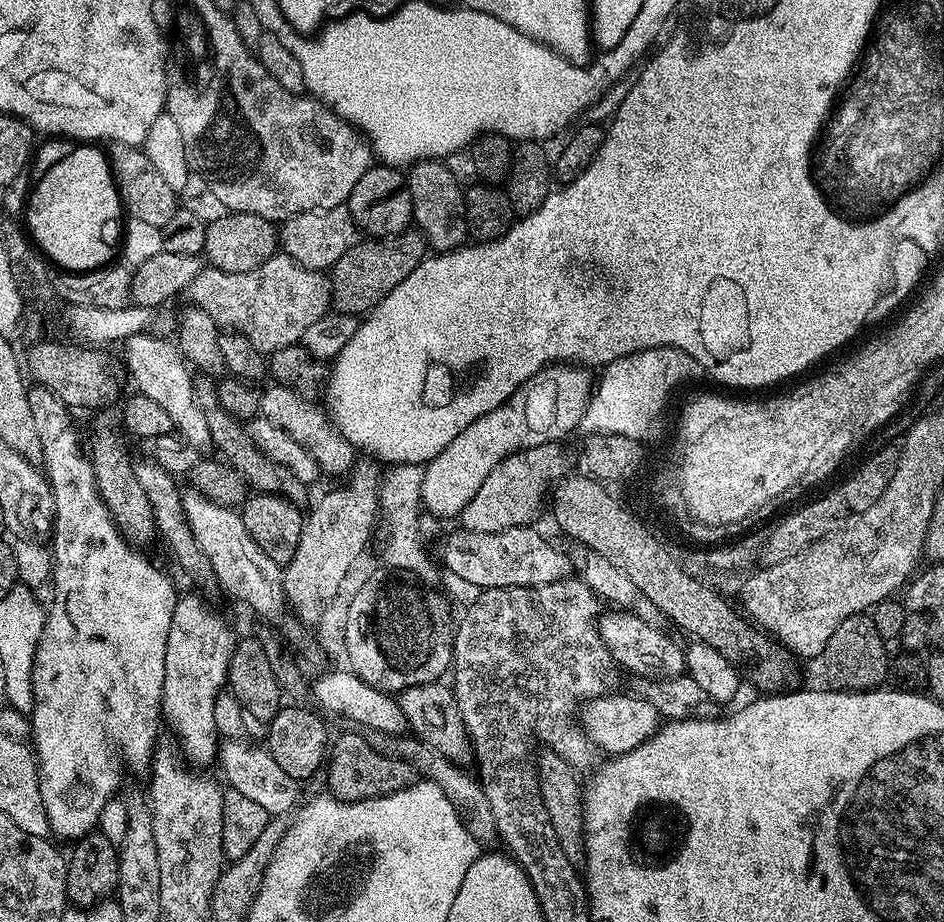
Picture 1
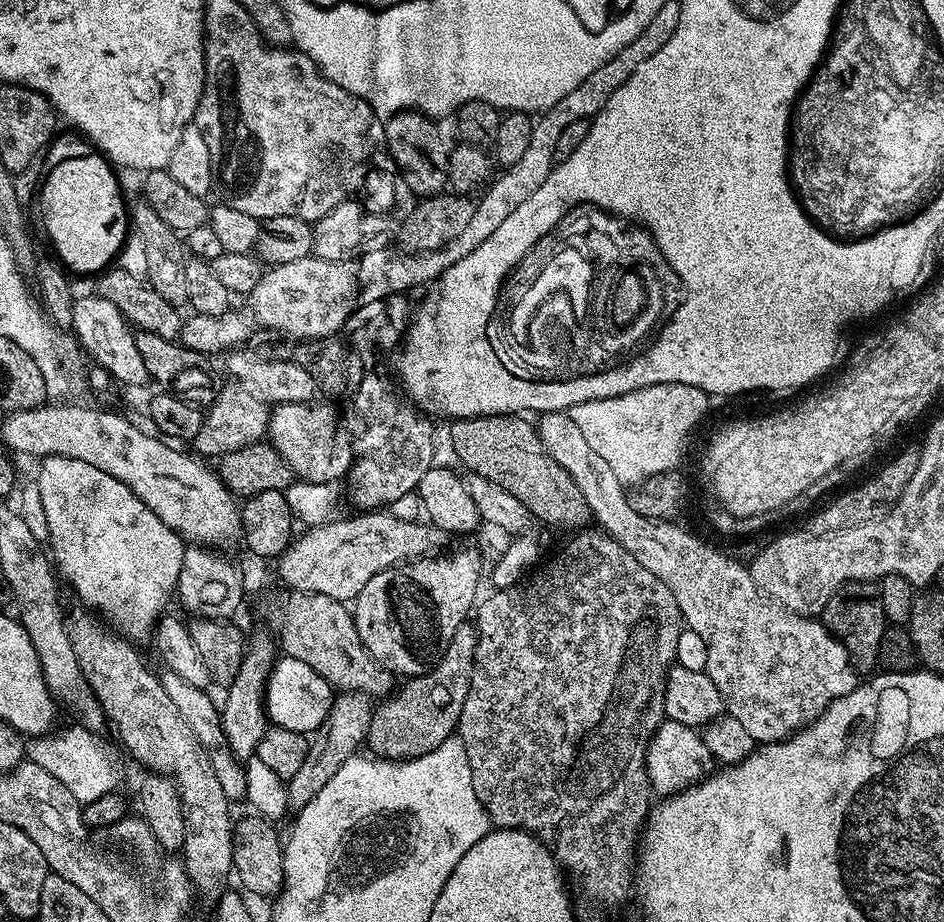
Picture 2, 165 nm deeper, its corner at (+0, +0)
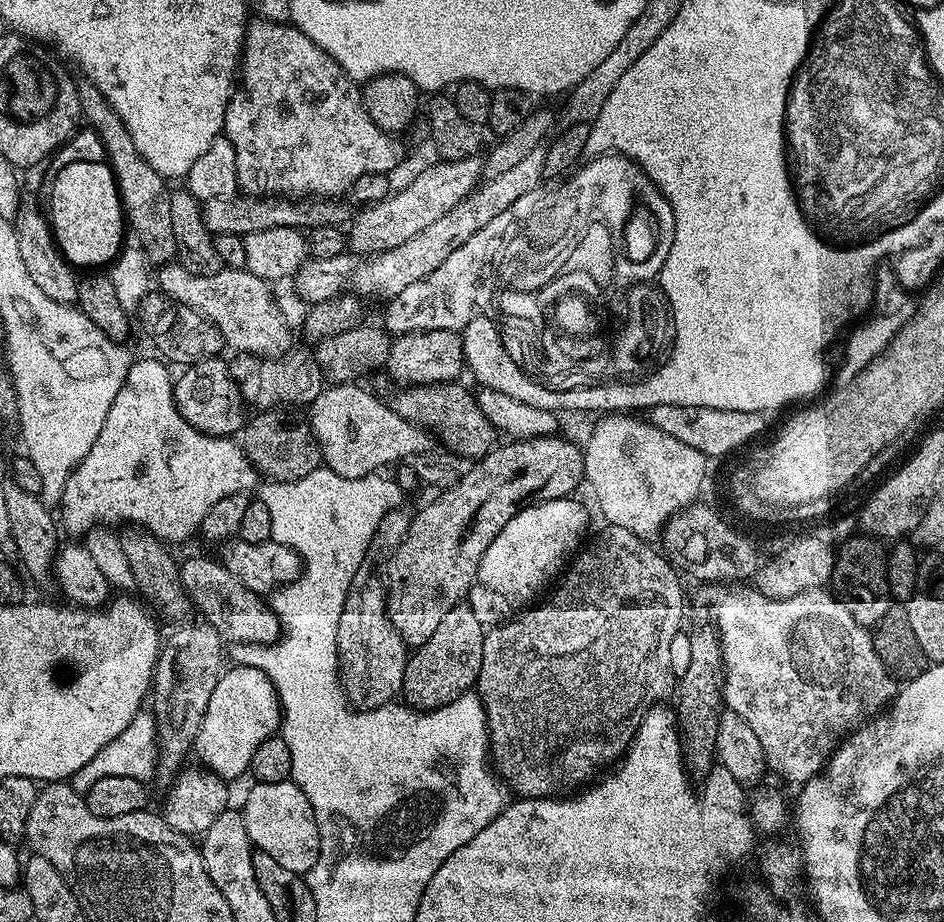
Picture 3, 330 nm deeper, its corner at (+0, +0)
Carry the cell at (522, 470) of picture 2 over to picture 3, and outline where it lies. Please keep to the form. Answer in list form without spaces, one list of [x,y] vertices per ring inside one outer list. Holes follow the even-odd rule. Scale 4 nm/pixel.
[[[463,383],[451,384],[418,384],[405,387],[396,396],[394,407],[402,418],[419,424],[440,440],[449,453],[463,457],[465,461],[475,462],[487,452],[491,452],[498,440],[496,428],[482,414],[475,395],[463,388]],[[497,439],[497,440],[496,440]],[[496,440],[496,441],[495,441]]]

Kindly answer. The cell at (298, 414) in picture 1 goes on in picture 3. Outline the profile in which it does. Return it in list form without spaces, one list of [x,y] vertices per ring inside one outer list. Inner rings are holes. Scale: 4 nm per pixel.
[[[173,262],[159,269],[159,291],[172,300],[190,306],[198,314],[216,324],[225,345],[236,352],[248,352],[251,356],[275,358],[293,351],[293,329],[288,327],[280,313],[277,297],[272,296],[269,281],[250,274],[243,268],[225,268],[203,276],[186,270],[183,264]]]

